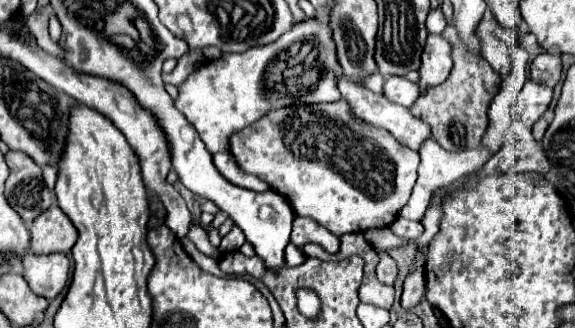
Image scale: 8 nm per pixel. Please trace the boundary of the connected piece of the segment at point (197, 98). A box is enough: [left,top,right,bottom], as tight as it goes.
[174,18,340,152]

